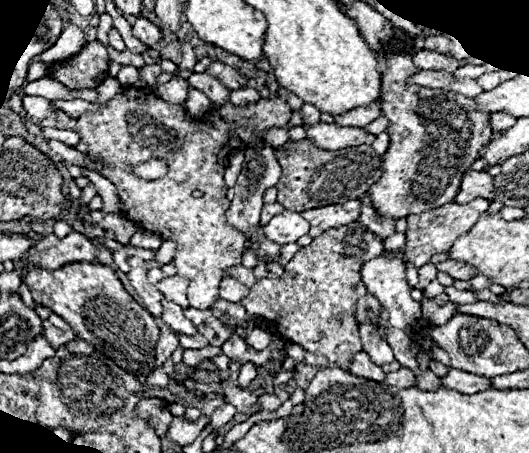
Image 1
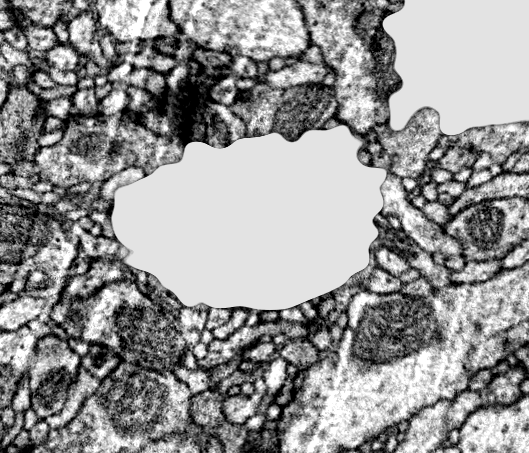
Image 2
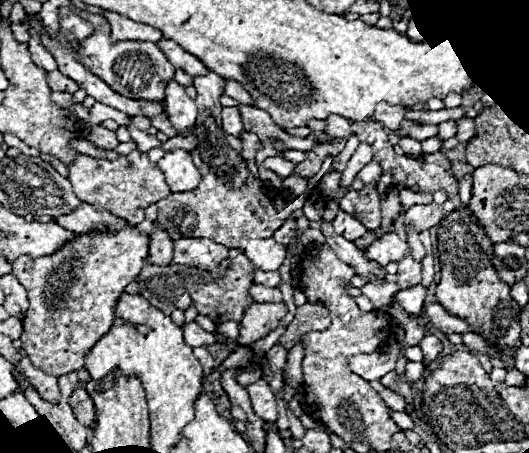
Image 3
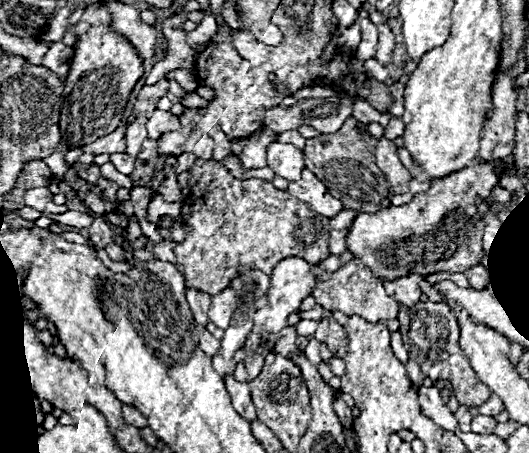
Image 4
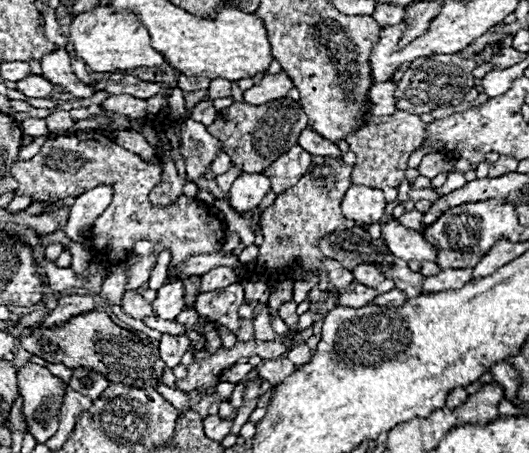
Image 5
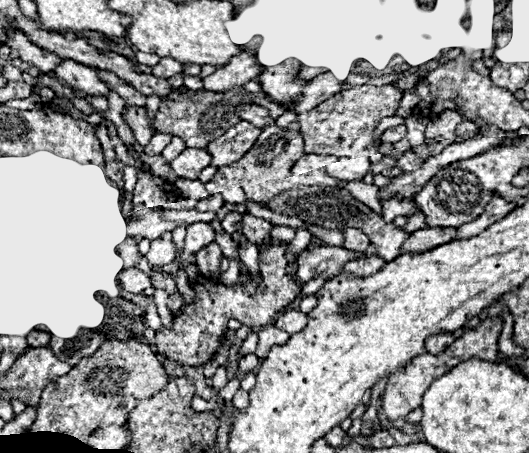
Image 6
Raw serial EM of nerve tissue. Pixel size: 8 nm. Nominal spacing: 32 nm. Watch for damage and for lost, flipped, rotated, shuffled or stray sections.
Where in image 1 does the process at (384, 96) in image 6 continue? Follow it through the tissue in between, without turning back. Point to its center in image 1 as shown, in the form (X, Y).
(435, 231)

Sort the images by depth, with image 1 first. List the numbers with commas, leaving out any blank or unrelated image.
1, 4, 2, 5, 3, 6

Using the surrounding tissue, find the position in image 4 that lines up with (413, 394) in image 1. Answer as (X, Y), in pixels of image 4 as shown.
(206, 364)

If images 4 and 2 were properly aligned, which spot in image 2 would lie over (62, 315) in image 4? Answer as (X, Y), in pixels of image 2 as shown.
(378, 414)

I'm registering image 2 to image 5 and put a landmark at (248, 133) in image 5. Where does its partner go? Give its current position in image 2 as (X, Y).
(271, 116)

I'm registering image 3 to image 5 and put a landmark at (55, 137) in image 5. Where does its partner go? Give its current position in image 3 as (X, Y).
(332, 435)

